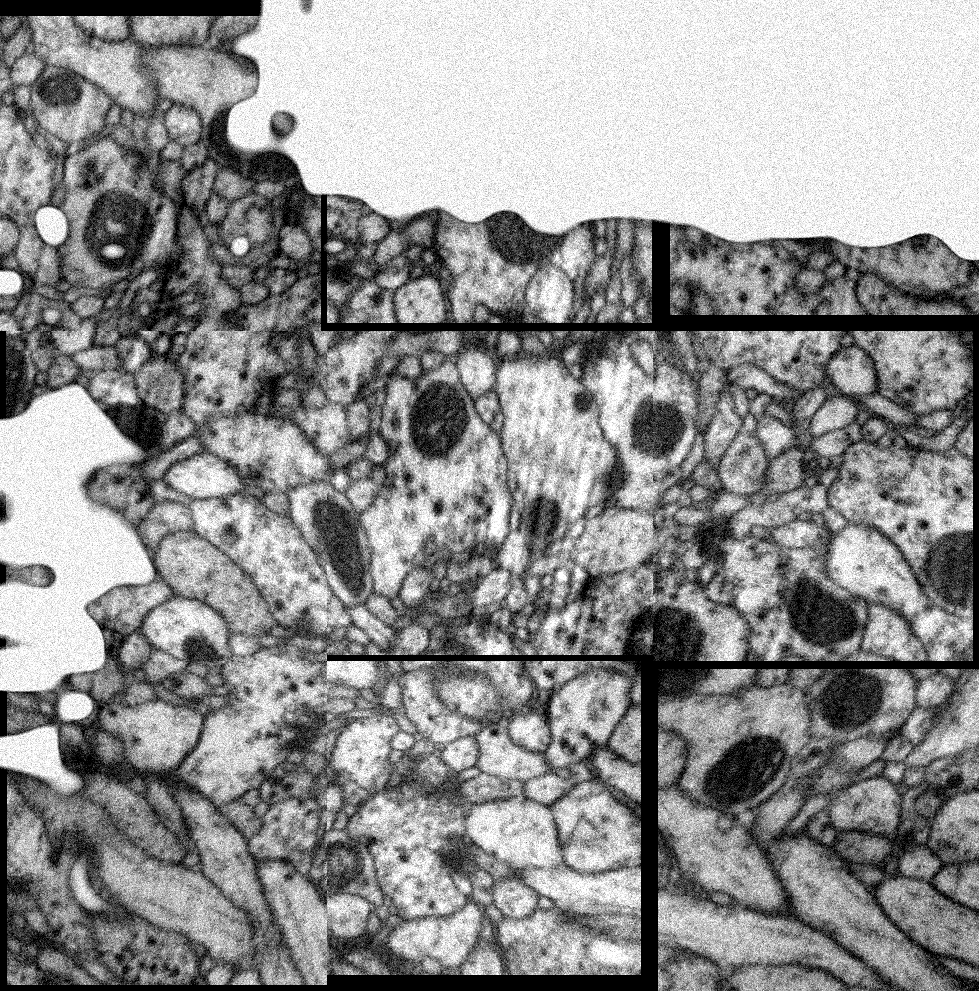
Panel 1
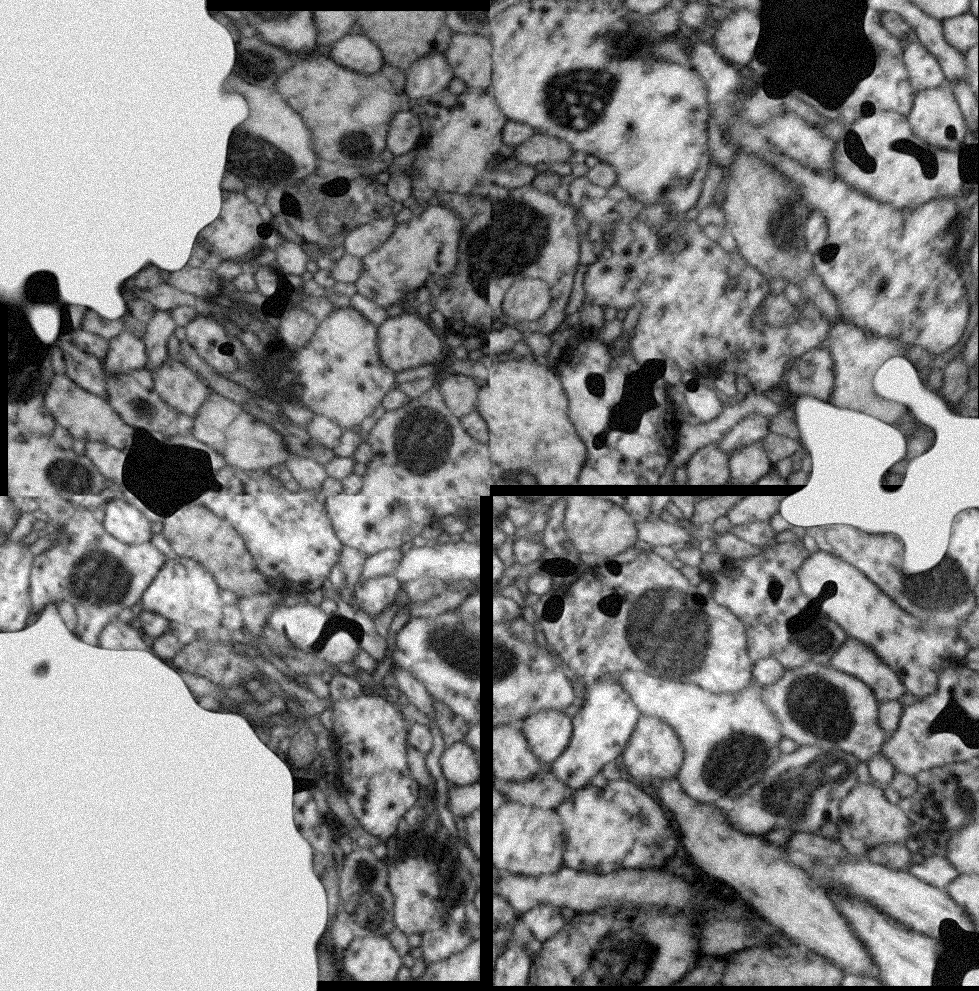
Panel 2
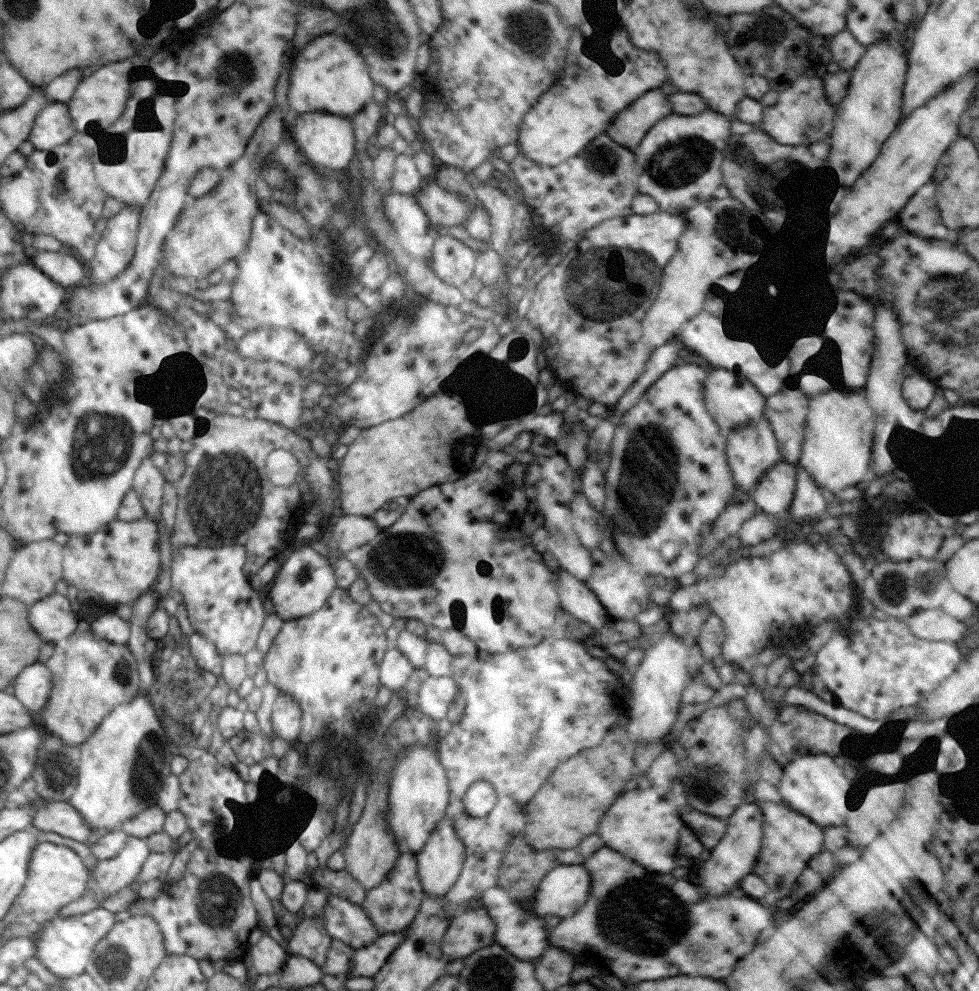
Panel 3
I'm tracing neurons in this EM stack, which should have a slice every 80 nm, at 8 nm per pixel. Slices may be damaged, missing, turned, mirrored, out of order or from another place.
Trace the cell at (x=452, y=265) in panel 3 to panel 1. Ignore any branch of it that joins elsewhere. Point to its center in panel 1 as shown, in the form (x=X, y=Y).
(x=743, y=467)

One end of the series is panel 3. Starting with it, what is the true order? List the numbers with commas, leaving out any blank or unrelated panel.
3, 2, 1

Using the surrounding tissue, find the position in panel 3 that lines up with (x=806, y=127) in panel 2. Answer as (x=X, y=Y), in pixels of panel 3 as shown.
(x=117, y=224)

